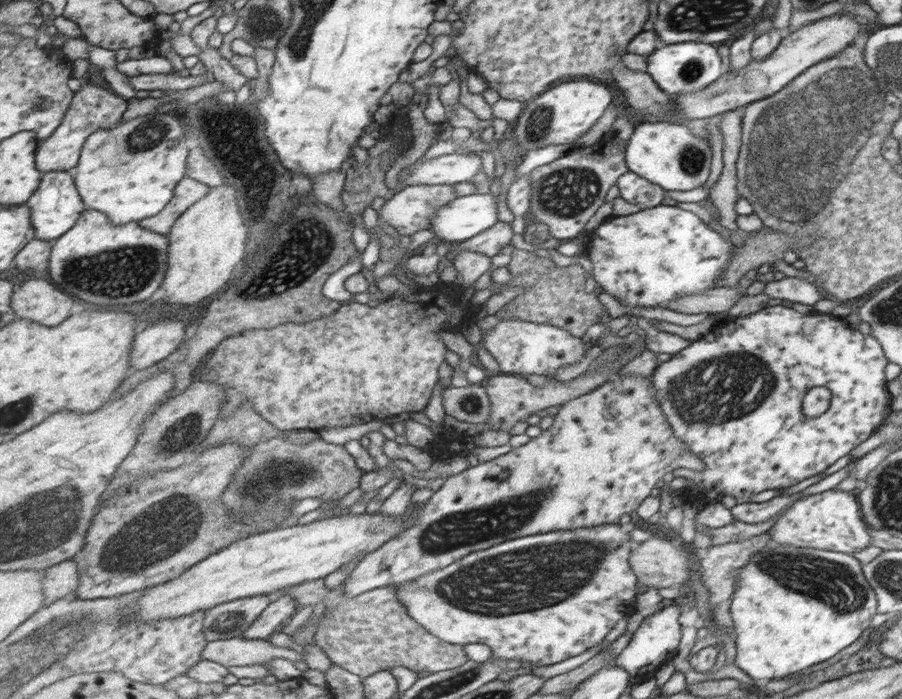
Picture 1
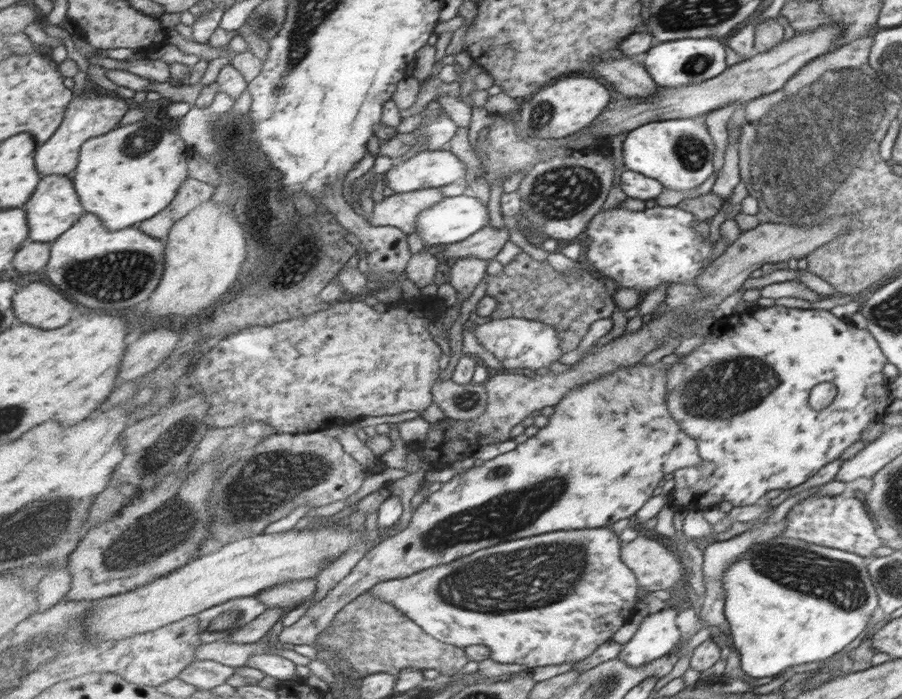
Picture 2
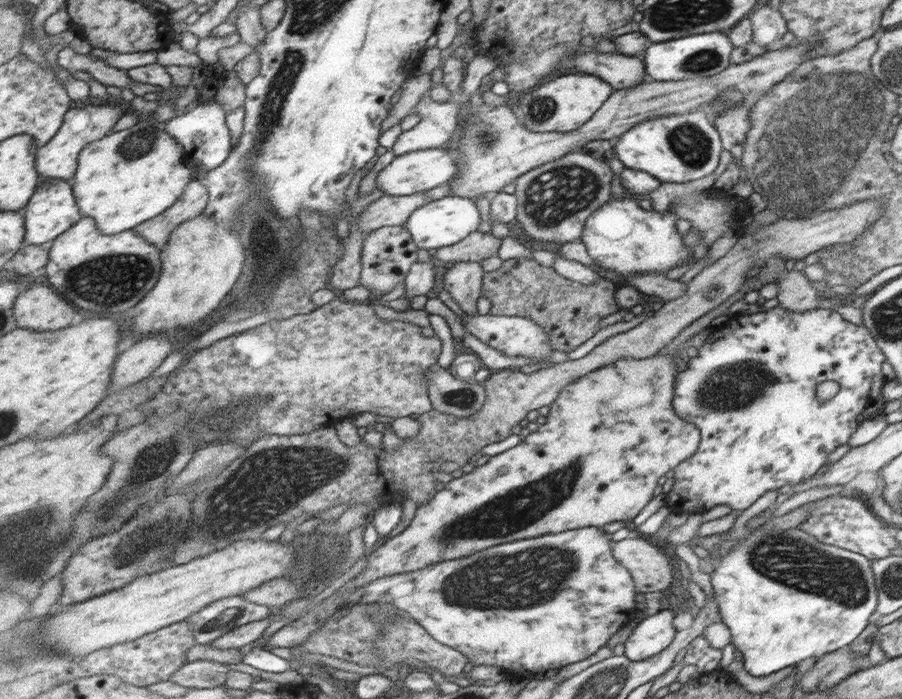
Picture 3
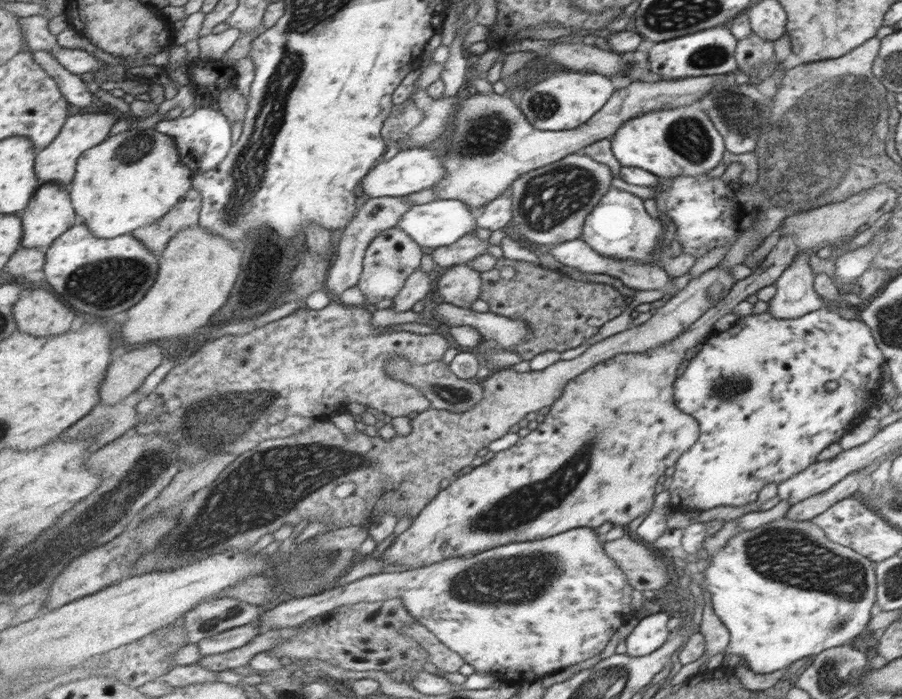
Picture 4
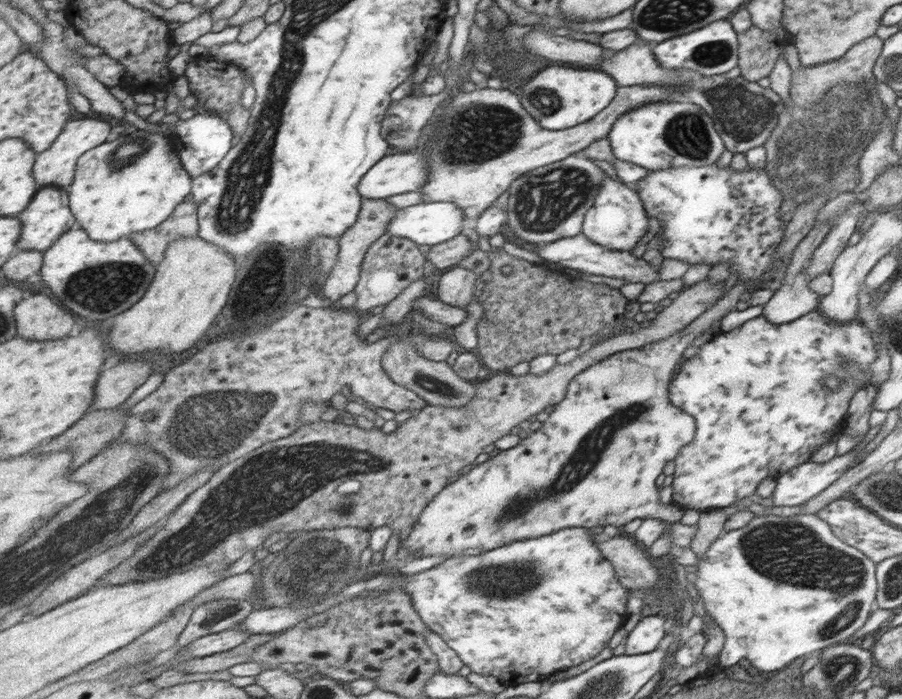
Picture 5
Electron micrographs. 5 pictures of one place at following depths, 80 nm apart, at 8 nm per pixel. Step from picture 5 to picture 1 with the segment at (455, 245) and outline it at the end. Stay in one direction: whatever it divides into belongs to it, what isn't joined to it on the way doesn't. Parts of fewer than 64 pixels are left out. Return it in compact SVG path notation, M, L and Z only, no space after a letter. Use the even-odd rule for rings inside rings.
M499 222L491 229L459 243L456 249L458 254L469 249L470 251L480 252L491 257L499 254L506 246L509 246L513 236L515 236L515 232L513 232L511 224Z

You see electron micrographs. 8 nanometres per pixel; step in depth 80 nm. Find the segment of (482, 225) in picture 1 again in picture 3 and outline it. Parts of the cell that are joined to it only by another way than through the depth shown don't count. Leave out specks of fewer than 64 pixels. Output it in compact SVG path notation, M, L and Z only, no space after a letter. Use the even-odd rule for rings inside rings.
M447 195L442 199L430 201L425 206L418 208L409 217L405 228L412 234L414 241L420 248L440 249L444 246L457 244L479 230L481 220L483 220L481 212L479 212L479 208L477 208L477 204L472 198Z

